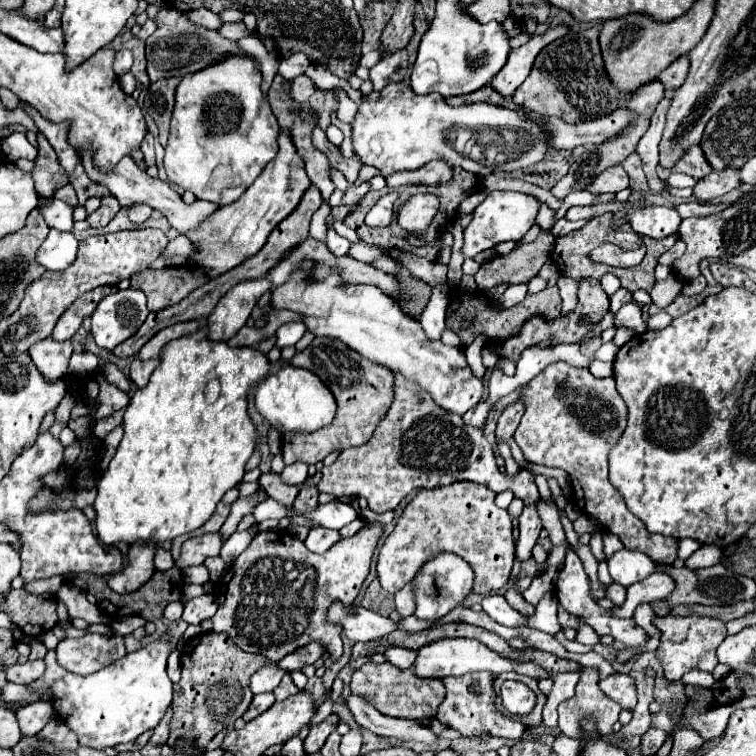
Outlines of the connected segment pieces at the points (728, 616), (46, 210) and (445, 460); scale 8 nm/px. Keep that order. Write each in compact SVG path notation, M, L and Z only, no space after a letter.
M741 601L741 603L735 603L735 605L729 605L729 607L707 607L707 605L677 605L671 609L673 615L681 615L681 617L687 617L687 615L699 615L699 617L715 617L715 619L721 619L721 621L731 621L731 619L737 619L737 617L743 617L747 613L751 613L755 609L755 603L753 601Z
M39 197L39 211L45 217L49 227L57 227L61 231L71 231L71 227L73 227L73 209L67 203Z
M395 375L395 401L393 401L389 413L385 415L385 419L377 425L371 441L365 445L349 447L345 451L341 451L337 461L331 467L323 467L321 473L323 473L323 477L317 485L319 491L331 493L337 499L343 495L345 497L365 497L369 503L369 509L375 513L385 513L389 509L395 509L415 489L433 489L433 487L449 485L449 483L463 481L463 479L487 485L495 493L509 489L526 505L540 499L533 473L529 473L527 469L519 469L517 475L511 477L505 471L499 471L495 453L493 453L489 441L483 437L481 429L467 427L459 415L447 413L445 409L437 407L433 403L433 399L423 389L417 389L417 385L409 385L409 381L405 381L403 377L397 377L397 375Z

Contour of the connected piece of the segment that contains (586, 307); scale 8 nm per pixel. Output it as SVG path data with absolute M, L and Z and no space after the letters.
M587 277L587 279L581 281L581 287L579 287L579 293L577 293L577 295L579 295L577 307L575 307L571 313L559 315L559 317L555 317L555 319L547 319L545 315L539 315L539 313L533 315L533 317L529 317L529 319L523 323L523 327L519 329L517 335L505 339L505 341L497 347L497 353L499 353L499 355L505 355L505 357L509 357L509 359L513 359L513 361L517 361L517 359L519 359L519 353L521 353L523 349L527 349L527 347L531 347L531 345L535 345L535 343L541 343L541 341L549 341L551 347L557 347L557 345L563 345L563 343L581 343L583 337L607 315L607 311L609 311L609 297L607 297L607 293L603 291L601 283L599 283L597 279L591 279L591 277Z

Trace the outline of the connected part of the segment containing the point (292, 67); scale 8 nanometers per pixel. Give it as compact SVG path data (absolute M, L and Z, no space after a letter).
M295 53L291 55L289 59L283 59L283 65L279 67L279 73L285 77L285 79L293 79L301 73L305 73L305 69L311 65L309 57L305 53Z

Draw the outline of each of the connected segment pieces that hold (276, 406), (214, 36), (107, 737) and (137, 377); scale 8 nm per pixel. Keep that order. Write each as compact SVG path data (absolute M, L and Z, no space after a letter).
M293 365L283 367L279 373L269 375L255 389L255 407L257 411L275 427L281 435L293 433L313 433L323 427L329 427L335 417L335 397L329 387L311 371L299 369Z
M163 7L155 19L159 23L159 29L147 39L147 73L151 81L157 81L161 77L183 77L185 73L199 71L223 59L227 53L245 55L235 41L221 37L217 31L191 23L187 19L187 13L181 13L179 9Z
M169 631L97 673L85 677L67 673L53 683L51 703L59 717L77 733L81 745L95 749L115 747L117 743L135 741L147 729L157 727L173 697L173 685L167 677L167 659L171 653L171 643L167 639L171 639Z
M137 357L137 359L133 359L133 363L131 363L129 377L131 377L131 381L133 381L137 387L145 387L155 367L157 367L157 359L145 359L145 361L143 361L143 359Z

